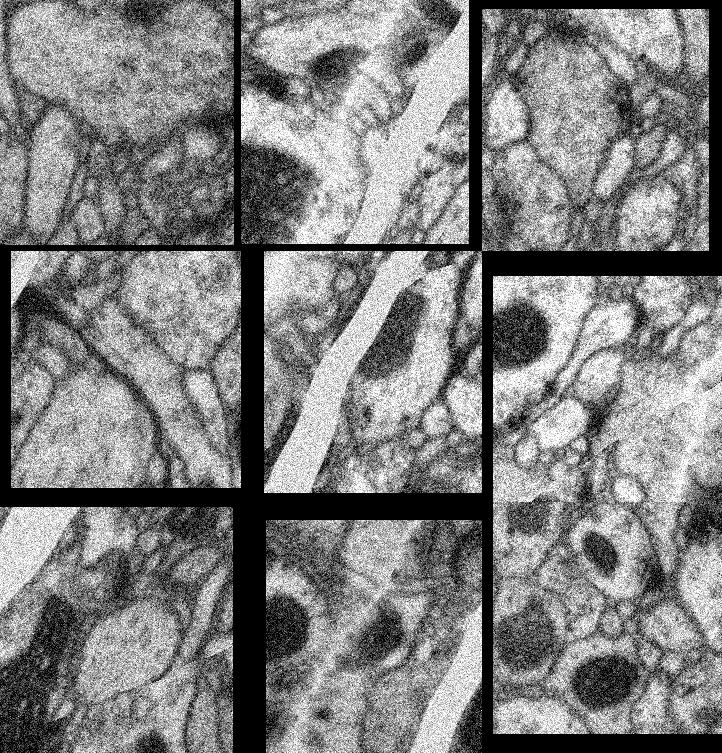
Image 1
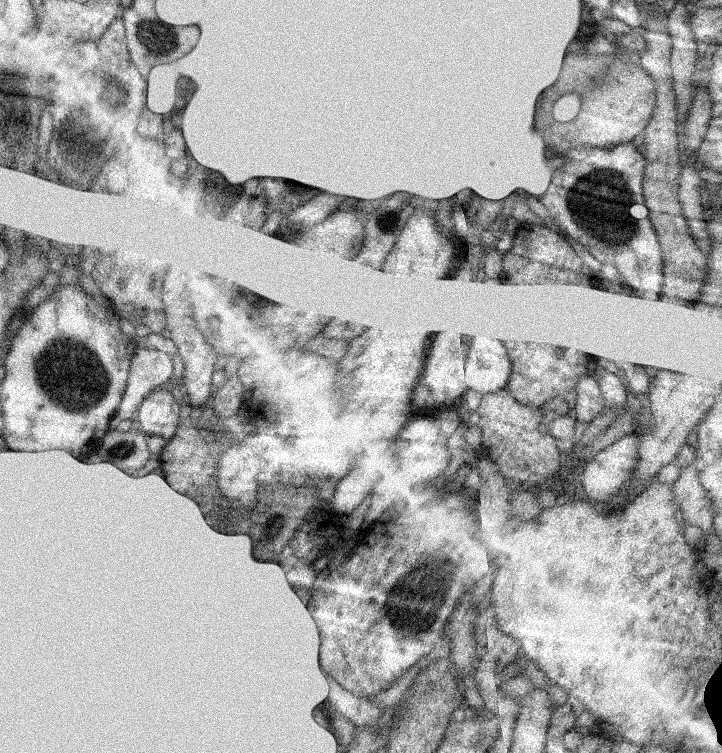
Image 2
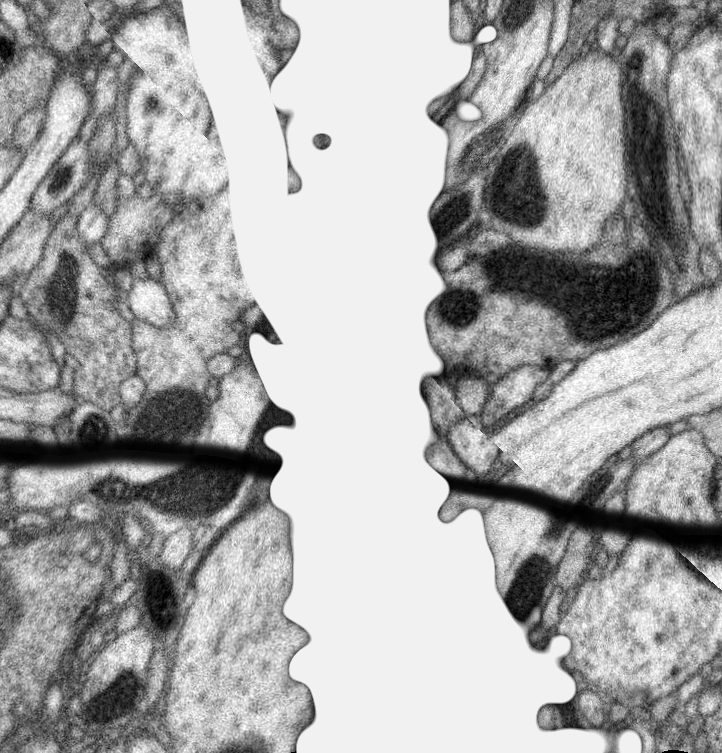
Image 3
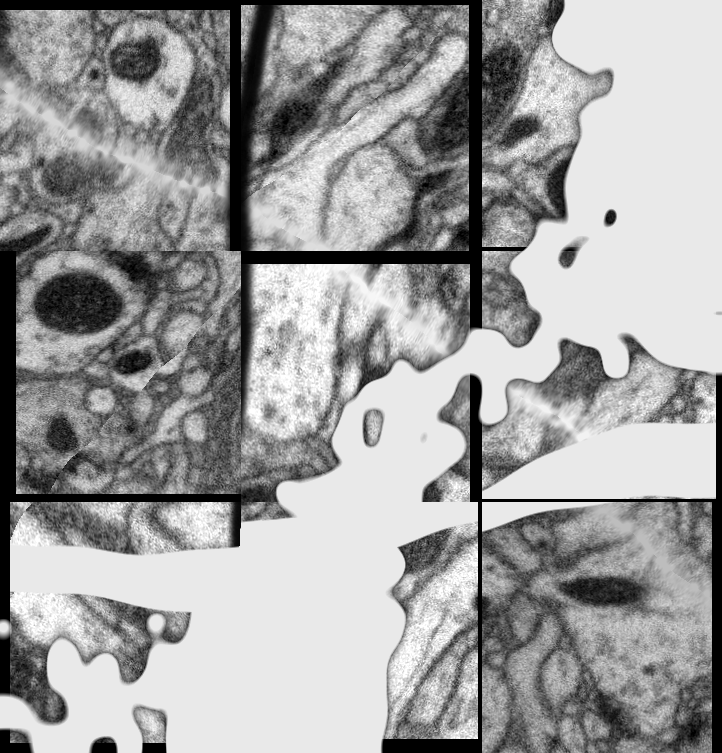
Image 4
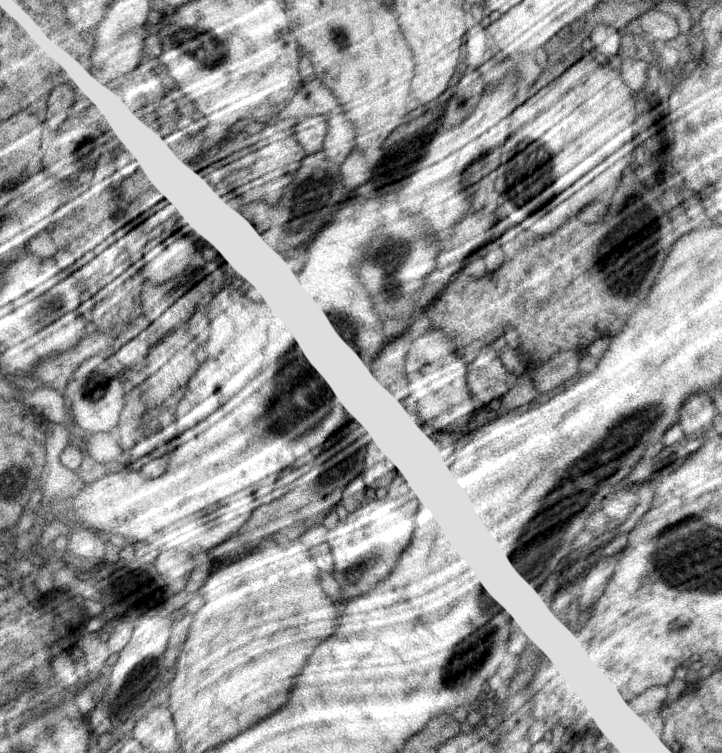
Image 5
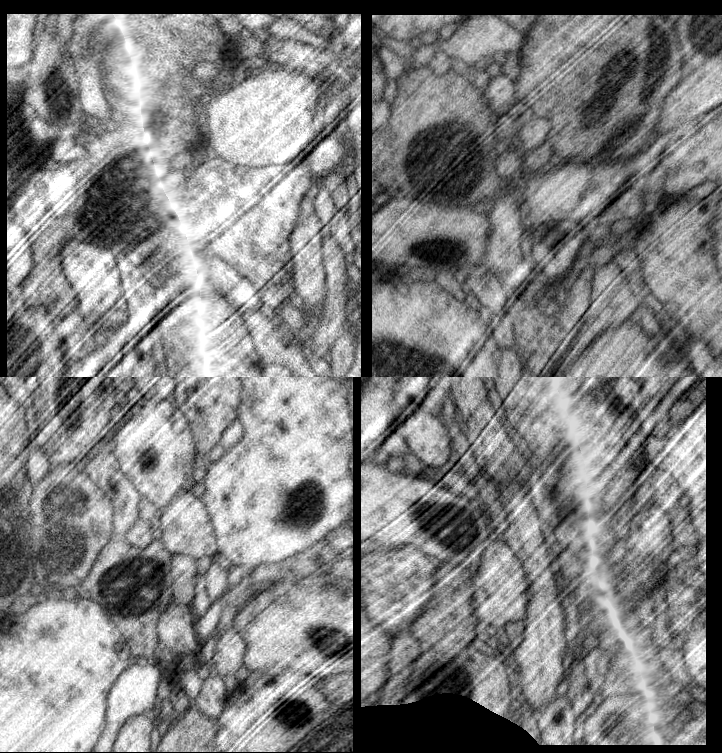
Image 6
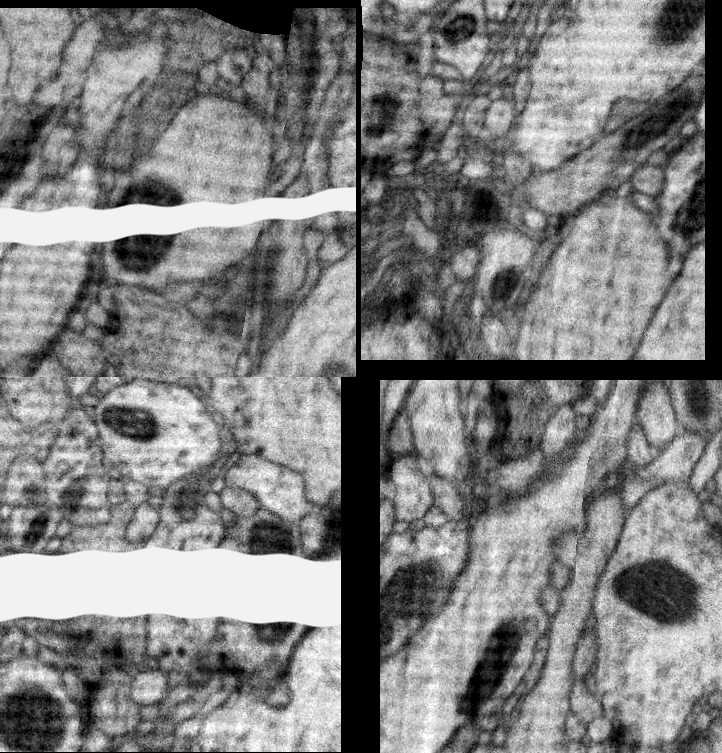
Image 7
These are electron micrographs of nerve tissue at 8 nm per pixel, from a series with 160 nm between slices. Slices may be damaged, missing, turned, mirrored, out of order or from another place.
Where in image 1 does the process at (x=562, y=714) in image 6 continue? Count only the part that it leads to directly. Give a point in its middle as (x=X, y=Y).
(x=89, y=223)

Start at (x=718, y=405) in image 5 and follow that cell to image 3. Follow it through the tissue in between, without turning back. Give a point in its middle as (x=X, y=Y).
(x=717, y=425)

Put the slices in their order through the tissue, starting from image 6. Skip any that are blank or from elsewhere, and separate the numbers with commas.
6, 1, 2, 4, 7, 5, 3

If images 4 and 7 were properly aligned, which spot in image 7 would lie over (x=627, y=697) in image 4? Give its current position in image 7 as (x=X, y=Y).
(x=643, y=704)

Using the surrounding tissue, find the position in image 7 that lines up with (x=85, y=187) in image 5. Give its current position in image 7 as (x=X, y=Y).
(x=61, y=539)

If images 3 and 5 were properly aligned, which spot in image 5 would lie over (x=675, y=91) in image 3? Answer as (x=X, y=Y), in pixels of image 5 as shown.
(x=674, y=117)

